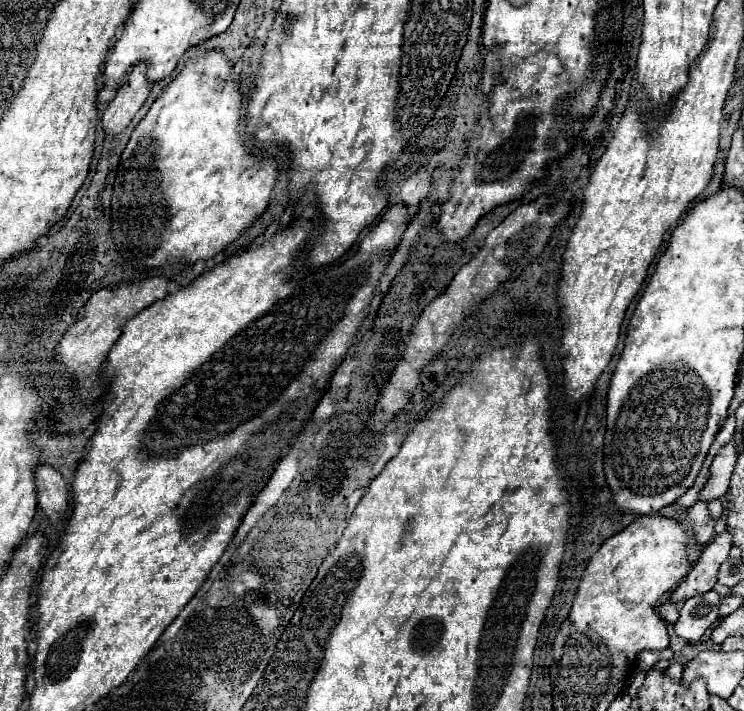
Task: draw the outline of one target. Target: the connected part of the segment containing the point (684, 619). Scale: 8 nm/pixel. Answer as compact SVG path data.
M710 590L706 594L694 596L688 602L684 602L680 618L672 626L674 634L688 644L698 642L704 636L704 632L718 620L720 600L722 596Z

